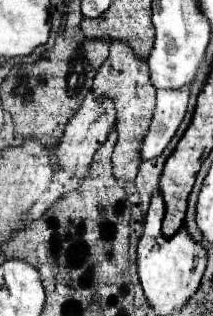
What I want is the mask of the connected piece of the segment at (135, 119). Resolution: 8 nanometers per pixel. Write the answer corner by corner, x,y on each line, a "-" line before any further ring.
113,42
109,52
111,52
109,58
103,62
103,66
95,74
93,94
97,96
97,100
111,98
115,104
115,110
117,110
115,130
119,138
113,152
113,176
119,182
133,182
141,164
141,140
149,130
153,108
155,108
155,88
149,80
147,60
137,58
127,44

